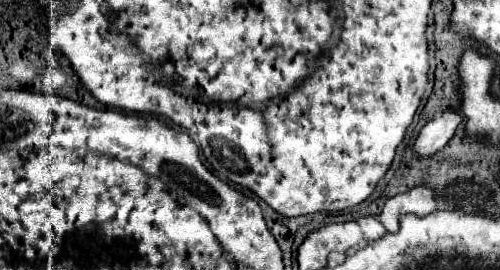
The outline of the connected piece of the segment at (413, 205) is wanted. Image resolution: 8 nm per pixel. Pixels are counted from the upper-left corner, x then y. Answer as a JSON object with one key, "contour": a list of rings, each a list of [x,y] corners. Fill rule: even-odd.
{"contour":[[[414,187],[406,193],[398,193],[392,199],[386,201],[382,213],[380,213],[380,221],[386,227],[388,233],[396,233],[398,231],[398,217],[402,213],[414,213],[414,215],[430,215],[436,207],[438,207],[438,197],[434,193],[434,189],[430,187]]]}

